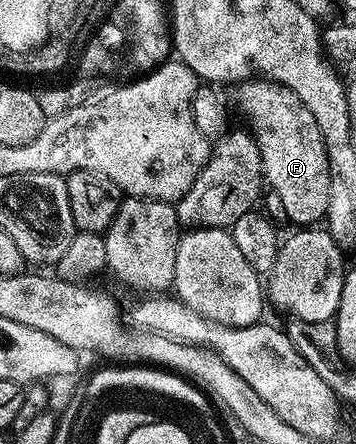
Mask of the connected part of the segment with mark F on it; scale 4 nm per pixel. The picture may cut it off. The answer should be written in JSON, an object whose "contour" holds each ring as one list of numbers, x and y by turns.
{"contour":[[248,79,244,80,239,85,239,101,243,104,243,109,247,112,247,117,251,120,251,126,249,126,250,132,253,134,255,141,259,144,259,150,261,151,261,163,263,164,263,175,266,184,270,188,277,191,277,195,281,195,281,203,285,203,285,215,287,221,290,224,295,224,295,227,315,227,320,224,326,218,327,215,327,204,331,199,331,170,327,168,327,152,325,151,325,143,323,142,323,136,321,131,317,127,317,119,313,119,313,115,305,117,305,121,299,121,299,125,303,127,295,127,297,119,303,119,301,113,295,113,295,111,289,111,285,103,271,103,271,95,275,93,275,88,279,85,278,82,268,79]]}

